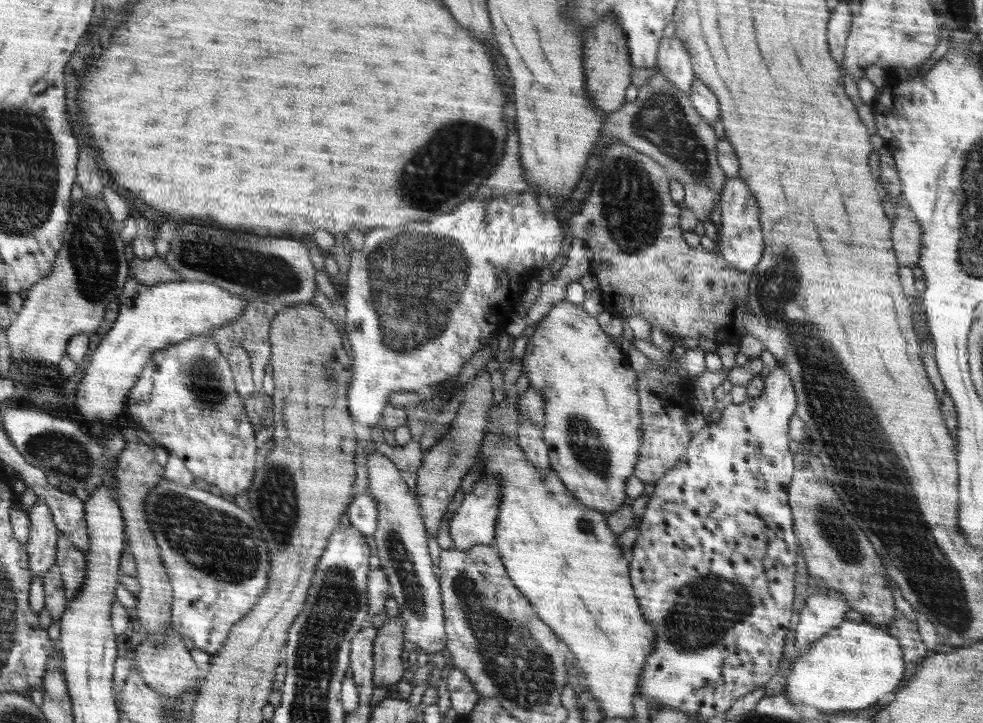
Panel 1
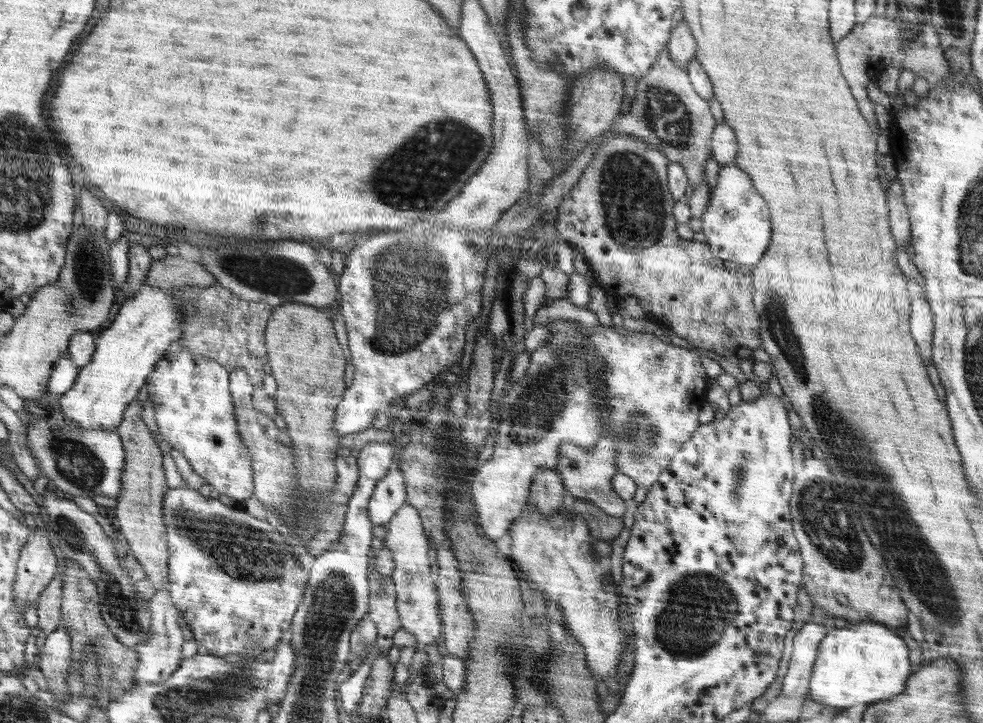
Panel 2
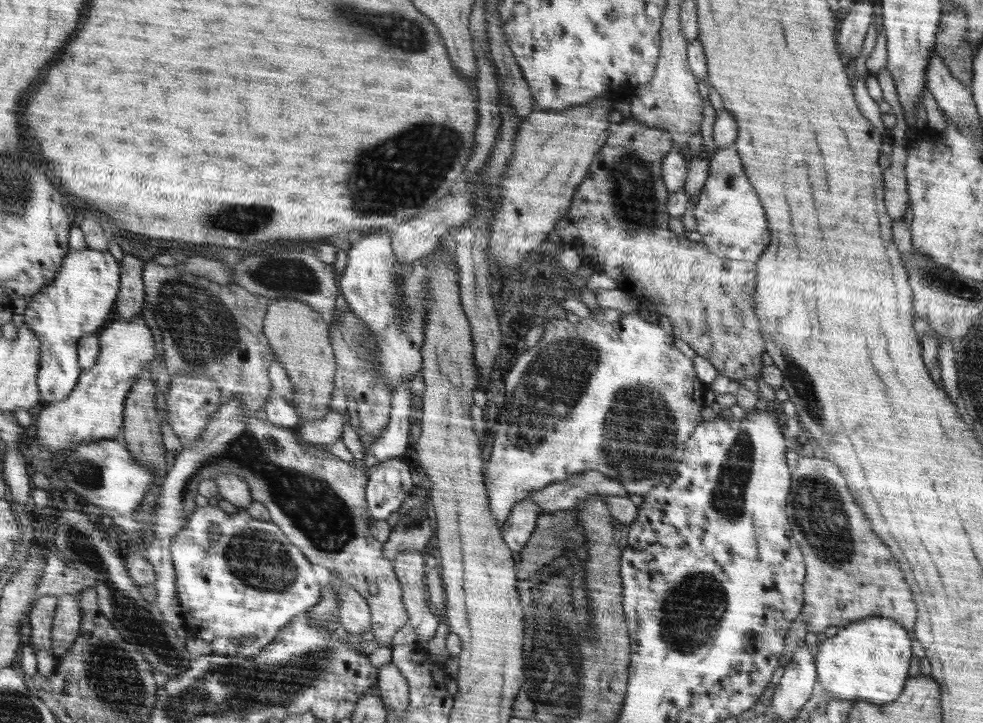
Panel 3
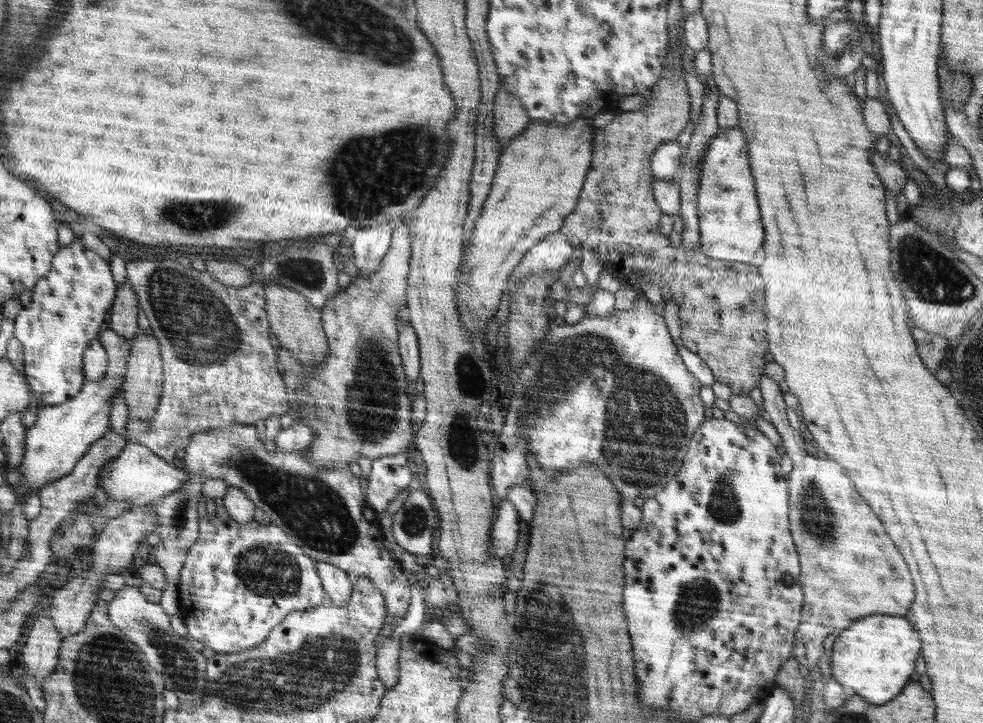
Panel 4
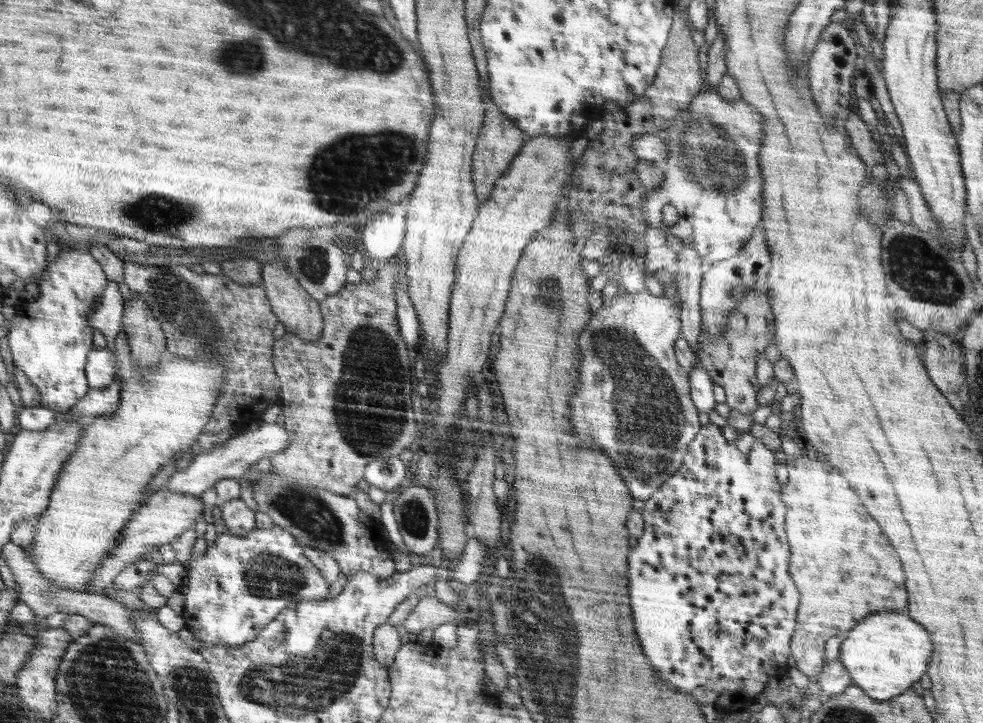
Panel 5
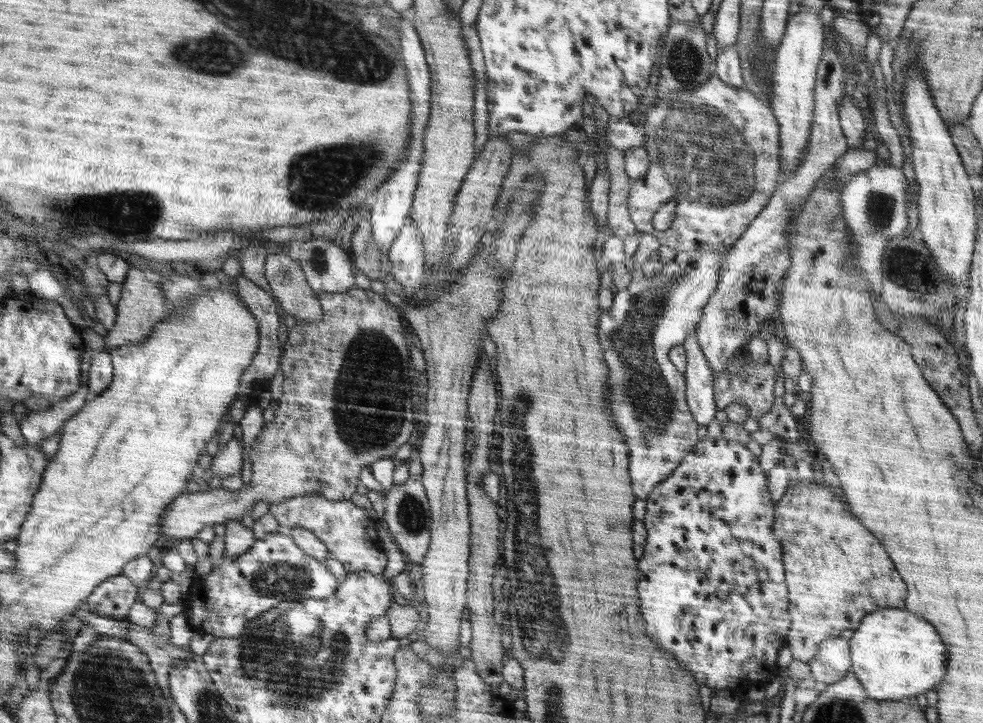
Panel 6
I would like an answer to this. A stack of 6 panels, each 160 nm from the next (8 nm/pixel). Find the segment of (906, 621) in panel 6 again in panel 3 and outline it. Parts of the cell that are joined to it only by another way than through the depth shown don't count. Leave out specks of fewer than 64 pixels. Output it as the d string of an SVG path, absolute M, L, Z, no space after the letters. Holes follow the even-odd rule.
M869 617L857 621L856 624L849 624L849 626L842 627L836 635L830 638L826 637L823 642L818 643L818 646L819 651L815 656L817 686L824 688L830 698L886 704L886 702L894 702L902 694L902 688L909 679L908 672L913 656L910 652L910 636L902 625L896 624L889 617Z

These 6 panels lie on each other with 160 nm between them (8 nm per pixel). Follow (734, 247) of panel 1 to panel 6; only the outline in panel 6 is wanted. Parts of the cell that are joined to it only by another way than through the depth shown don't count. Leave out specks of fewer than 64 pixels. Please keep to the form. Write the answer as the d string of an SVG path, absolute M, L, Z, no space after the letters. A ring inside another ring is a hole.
M713 76L700 87L695 90L684 90L676 93L666 94L662 101L657 101L655 106L652 106L644 116L642 122L646 143L644 150L647 152L651 163L648 172L642 178L632 180L631 189L627 195L627 204L629 207L630 220L638 231L656 235L659 239L659 244L675 248L677 251L684 252L685 250L694 250L698 247L702 252L727 252L731 246L744 234L748 225L754 221L754 218L764 210L770 200L770 197L776 192L781 181L781 164L780 164L780 144L779 144L779 124L771 110L771 106L766 102L756 98L755 94L746 89L736 89ZM674 200L676 203L676 211L674 211L674 219L668 230L657 231L652 224L652 218L658 208L661 208Z

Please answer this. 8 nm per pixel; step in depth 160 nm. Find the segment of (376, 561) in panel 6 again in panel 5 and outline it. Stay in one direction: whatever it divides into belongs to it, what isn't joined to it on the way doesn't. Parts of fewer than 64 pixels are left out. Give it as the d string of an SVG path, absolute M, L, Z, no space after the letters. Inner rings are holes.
M276 473L256 474L258 478L252 480L251 486L258 503L257 510L267 514L276 526L295 535L303 546L312 546L332 555L348 580L360 572L380 578L392 577L397 572L390 556L386 529L378 519L361 511L356 500L336 496L336 493L320 487L289 483Z

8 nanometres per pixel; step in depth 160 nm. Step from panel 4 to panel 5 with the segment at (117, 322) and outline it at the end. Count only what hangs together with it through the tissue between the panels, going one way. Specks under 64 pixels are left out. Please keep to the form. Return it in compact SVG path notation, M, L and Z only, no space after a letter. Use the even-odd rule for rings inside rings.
M124 328L116 335L114 340L114 355L120 367L119 375L121 376L121 393L119 398L119 407L117 412L113 416L97 416L93 418L88 424L84 425L84 429L81 430L81 436L77 449L71 454L71 458L65 462L64 469L61 470L59 478L57 478L57 484L52 489L51 498L47 509L34 519L35 533L32 544L28 546L30 549L30 560L35 564L36 570L43 574L44 578L48 578L56 588L66 588L66 590L85 591L88 582L92 580L92 576L96 572L96 568L100 568L100 564L104 562L104 558L108 558L114 550L116 550L117 542L119 541L119 534L123 533L124 528L127 526L127 522L134 517L135 510L140 508L140 504L147 502L149 498L142 498L144 496L144 488L148 486L148 482L152 480L152 476L167 465L171 460L178 458L178 454L190 446L194 446L197 440L196 436L202 432L202 428L210 420L212 414L212 408L215 408L216 399L221 393L221 386L223 385L223 368L221 362L224 360L222 355L218 353L208 353L210 356L206 356L204 360L196 360L194 364L190 360L170 360L170 362L159 362L155 368L151 368L153 372L149 374L137 374L137 364L132 360L132 349L130 348L129 339L124 332Z

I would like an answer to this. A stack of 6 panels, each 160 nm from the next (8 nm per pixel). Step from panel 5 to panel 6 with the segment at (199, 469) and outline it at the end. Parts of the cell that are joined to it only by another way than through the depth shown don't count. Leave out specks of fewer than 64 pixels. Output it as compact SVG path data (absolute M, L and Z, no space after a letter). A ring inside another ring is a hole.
M233 436L219 448L219 452L211 460L212 472L207 477L221 476L223 479L233 474L241 474L242 460L244 460L244 443Z

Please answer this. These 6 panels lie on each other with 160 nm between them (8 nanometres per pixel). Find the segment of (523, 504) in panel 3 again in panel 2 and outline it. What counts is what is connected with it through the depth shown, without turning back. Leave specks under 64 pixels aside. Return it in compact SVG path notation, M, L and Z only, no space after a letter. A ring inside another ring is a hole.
M548 467L539 468L530 491L531 503L534 503L535 507L545 515L559 508L566 492L559 475Z

